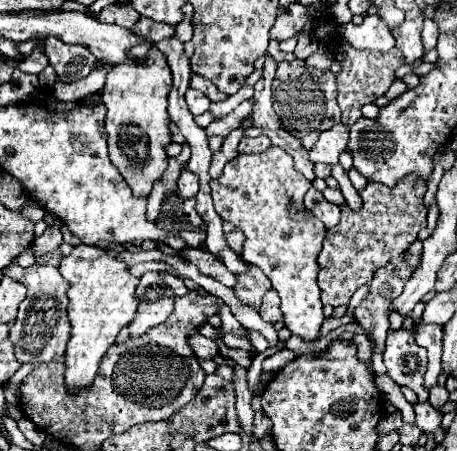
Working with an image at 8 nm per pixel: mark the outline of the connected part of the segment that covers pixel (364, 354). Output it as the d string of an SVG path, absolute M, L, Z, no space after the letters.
M355 334L355 336L353 336L353 342L357 344L357 350L359 350L359 358L361 358L363 362L371 364L371 344L369 344L367 336L363 336L363 334Z

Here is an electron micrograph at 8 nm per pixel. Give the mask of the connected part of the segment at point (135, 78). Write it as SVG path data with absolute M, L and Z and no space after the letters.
M133 48L133 56L141 56L143 64L135 64L137 60L115 64L107 74L101 98L107 108L105 128L109 136L109 158L131 186L135 196L149 196L153 184L167 168L165 146L171 142L167 96L171 92L173 80L165 54L157 48L153 48L153 52L149 52L149 48Z

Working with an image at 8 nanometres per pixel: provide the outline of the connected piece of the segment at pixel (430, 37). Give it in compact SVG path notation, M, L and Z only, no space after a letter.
M425 18L425 26L423 26L423 32L421 32L425 50L433 50L433 48L435 48L435 44L437 44L437 34L439 34L439 32L437 32L437 24L435 24L433 20Z

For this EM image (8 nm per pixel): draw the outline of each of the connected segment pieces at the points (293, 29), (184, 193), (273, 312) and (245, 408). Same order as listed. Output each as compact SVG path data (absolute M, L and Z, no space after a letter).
M295 2L287 10L277 12L277 22L271 28L271 38L277 38L279 42L287 40L287 38L295 36L297 32L301 32L307 20L309 20L307 8L303 8L301 4Z
M183 170L183 172L181 172L181 178L179 178L177 184L179 184L179 196L181 196L183 200L187 200L187 198L195 198L195 196L197 196L199 180L197 180L197 176L195 176L193 172Z
M271 288L265 298L263 298L263 304L259 308L259 316L269 322L269 324L275 324L275 322L281 322L283 320L283 312L279 310L279 296L277 292Z
M239 364L233 366L233 374L235 374L235 380L233 380L233 388L235 388L235 394L237 394L237 414L239 414L239 420L241 420L241 426L247 434L251 434L253 430L253 408L251 408L251 398L253 398L253 392L249 390L247 386L247 370L241 368Z

